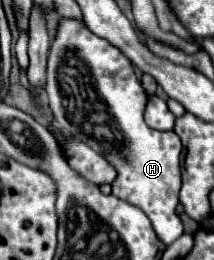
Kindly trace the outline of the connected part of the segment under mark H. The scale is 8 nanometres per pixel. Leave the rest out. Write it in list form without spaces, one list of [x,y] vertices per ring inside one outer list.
[[[63,19],[59,23],[57,37],[51,43],[45,91],[59,127],[89,145],[99,155],[103,155],[117,169],[117,179],[113,181],[113,195],[139,207],[151,219],[151,225],[163,243],[173,243],[175,239],[179,239],[183,235],[183,223],[177,217],[175,207],[179,203],[181,189],[181,141],[175,131],[155,131],[145,125],[143,111],[147,95],[139,79],[135,77],[131,61],[117,47],[93,35],[83,21],[79,23],[73,19]]]

